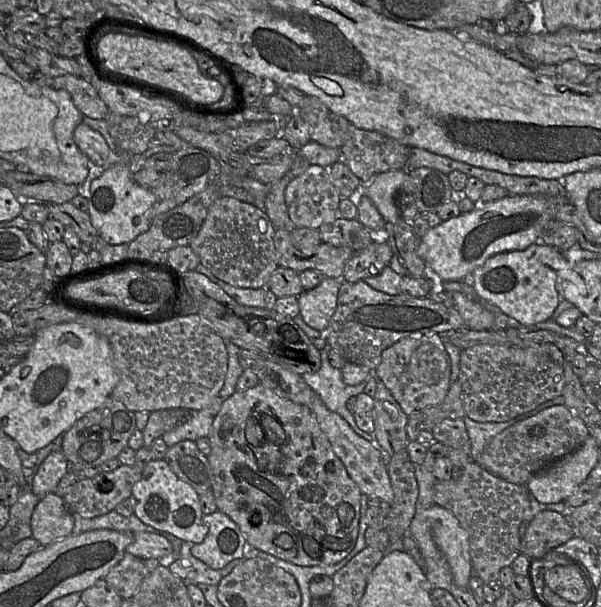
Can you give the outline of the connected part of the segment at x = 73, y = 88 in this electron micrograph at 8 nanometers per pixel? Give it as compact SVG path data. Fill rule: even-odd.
M63 75L54 78L52 87L68 91L74 105L84 116L106 120L110 114L107 105L90 80L75 75Z

